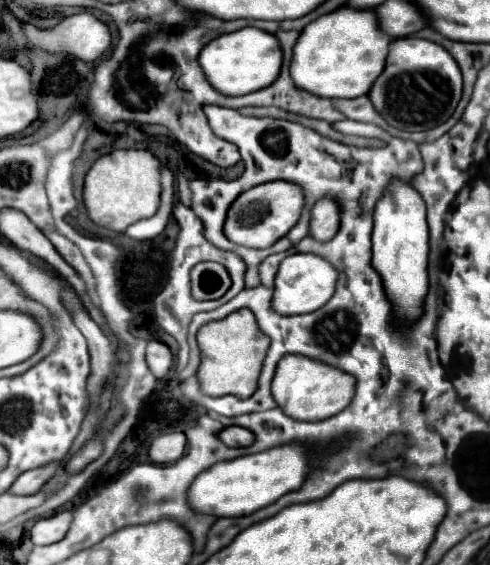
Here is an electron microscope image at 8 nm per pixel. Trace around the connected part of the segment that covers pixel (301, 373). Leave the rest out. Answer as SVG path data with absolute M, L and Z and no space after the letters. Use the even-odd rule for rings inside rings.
M284 356L278 362L276 374L272 378L272 396L278 408L284 410L290 418L316 422L338 414L350 404L354 382L356 380L350 374L332 366L324 366L324 362L316 362L306 356Z

